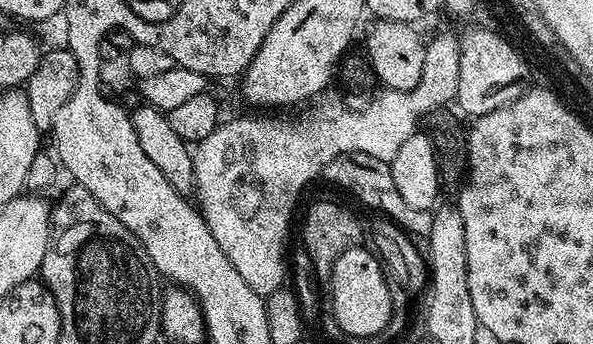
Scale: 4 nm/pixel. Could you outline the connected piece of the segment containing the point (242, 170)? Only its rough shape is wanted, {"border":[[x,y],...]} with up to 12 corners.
{"border":[[461,45],[411,91],[323,93],[295,123],[230,119],[192,151],[197,206],[263,297],[290,210],[338,155],[390,163],[453,104]]}

